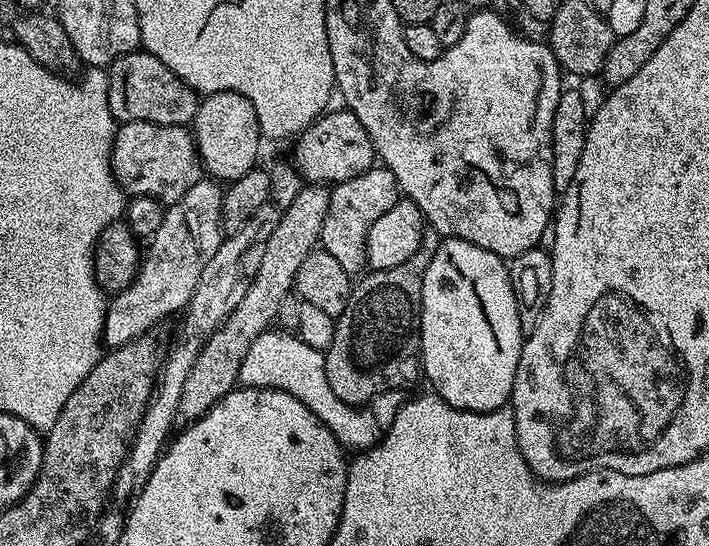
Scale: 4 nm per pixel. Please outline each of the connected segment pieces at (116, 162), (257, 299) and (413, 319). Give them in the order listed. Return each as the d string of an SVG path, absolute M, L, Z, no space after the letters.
M123 121L112 143L112 173L129 196L149 196L167 206L178 202L190 186L202 179L196 139L185 125L162 126L154 122Z
M305 183L304 188L298 190L294 202L290 202L290 206L283 208L278 218L278 226L274 226L274 234L270 234L270 238L266 238L266 250L262 250L262 260L258 262L256 273L246 294L242 294L242 302L238 302L236 309L224 319L215 334L205 340L200 347L200 353L194 362L194 370L190 370L190 378L186 378L186 382L182 386L182 398L178 398L177 421L190 425L195 420L201 420L225 394L240 384L242 358L246 358L246 350L250 350L250 342L254 342L254 338L258 338L258 334L269 331L273 327L278 308L282 306L282 298L293 291L298 266L302 266L306 254L317 251L322 226L326 222L326 214L330 210L331 197L329 185Z
M425 235L419 250L406 258L402 266L390 266L390 270L369 271L365 280L355 281L352 297L348 299L346 310L335 317L336 329L334 342L330 342L328 351L324 353L326 378L336 385L336 392L348 403L358 406L370 395L380 396L383 392L392 392L395 388L404 388L422 376L420 358L420 299L426 266L430 266L430 258L436 253L437 237Z

